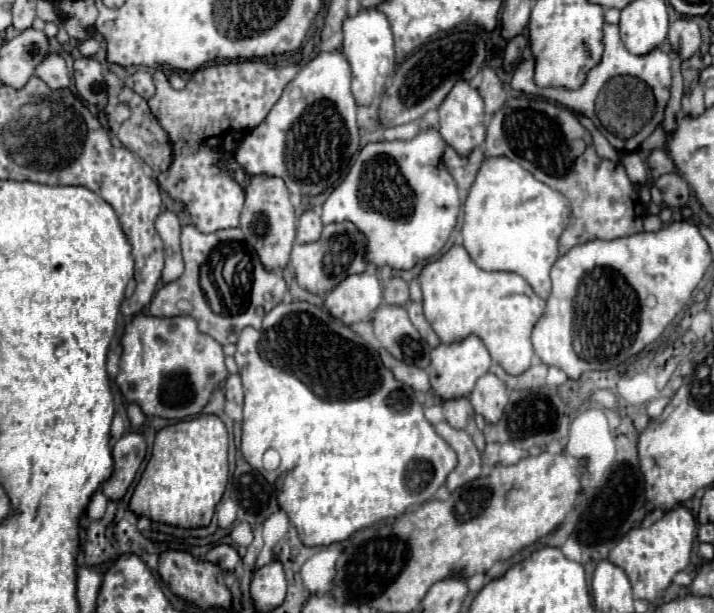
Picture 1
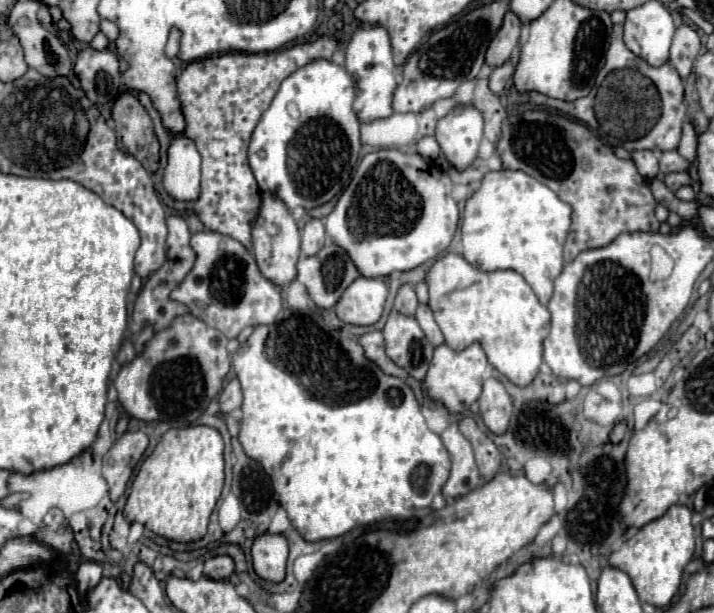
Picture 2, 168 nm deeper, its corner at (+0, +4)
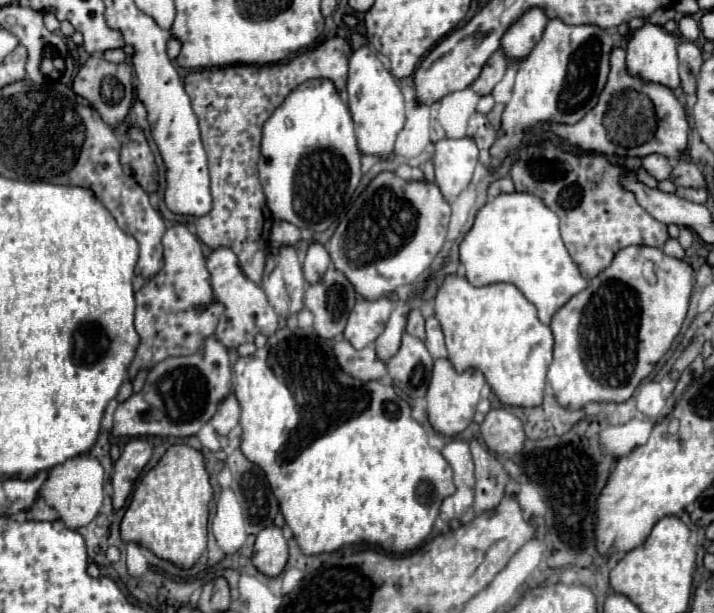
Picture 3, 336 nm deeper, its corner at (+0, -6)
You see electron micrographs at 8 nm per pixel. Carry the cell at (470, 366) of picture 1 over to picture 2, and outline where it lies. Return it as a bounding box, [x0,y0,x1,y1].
[425,342,487,412]

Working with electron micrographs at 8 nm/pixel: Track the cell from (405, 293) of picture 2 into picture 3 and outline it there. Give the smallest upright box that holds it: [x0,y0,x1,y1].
[407,308,425,340]

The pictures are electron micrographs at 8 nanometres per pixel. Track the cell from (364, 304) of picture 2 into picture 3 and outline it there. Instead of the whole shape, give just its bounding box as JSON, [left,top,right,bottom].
[343,296,393,350]

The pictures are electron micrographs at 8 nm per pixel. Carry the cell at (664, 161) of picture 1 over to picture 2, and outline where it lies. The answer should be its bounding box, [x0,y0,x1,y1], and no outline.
[659,150,689,174]

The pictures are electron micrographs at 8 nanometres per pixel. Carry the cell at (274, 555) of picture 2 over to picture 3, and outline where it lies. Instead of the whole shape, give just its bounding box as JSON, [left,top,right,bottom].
[253,526,287,576]

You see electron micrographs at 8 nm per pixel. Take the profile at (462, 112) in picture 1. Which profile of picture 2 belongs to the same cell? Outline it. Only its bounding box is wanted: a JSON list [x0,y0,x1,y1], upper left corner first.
[435,106,483,168]

